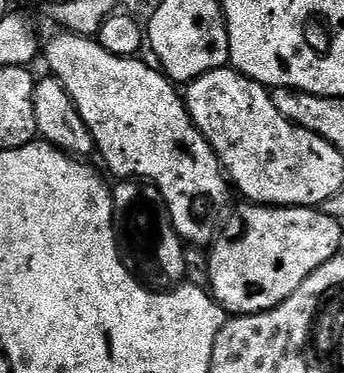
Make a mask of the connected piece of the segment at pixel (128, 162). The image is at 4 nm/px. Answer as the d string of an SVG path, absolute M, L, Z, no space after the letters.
M56 33L52 40L47 40L46 46L43 48L43 58L48 58L48 67L51 74L66 89L66 93L70 93L70 97L74 101L74 105L78 105L78 113L82 113L82 121L86 121L86 129L90 129L90 133L96 142L96 151L98 155L104 158L104 163L116 175L137 175L138 178L144 179L149 184L155 186L160 192L160 196L164 198L164 204L168 206L168 214L172 217L172 226L175 227L177 235L188 245L208 245L215 240L218 234L218 228L222 223L222 216L225 214L224 206L228 203L228 187L230 191L230 183L226 178L226 172L220 165L220 158L214 153L214 149L208 144L207 135L203 135L196 128L194 121L188 112L188 104L185 96L178 92L177 84L173 83L163 71L155 66L147 67L143 63L143 58L133 57L131 59L123 59L122 57L114 57L114 53L107 51L95 38L86 35L73 35L71 33Z

